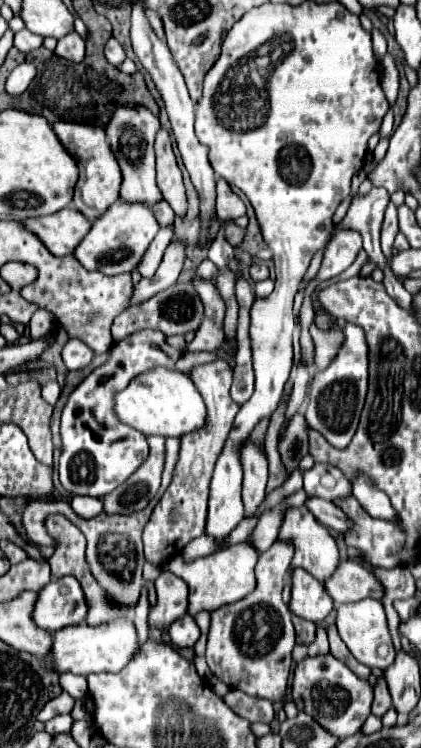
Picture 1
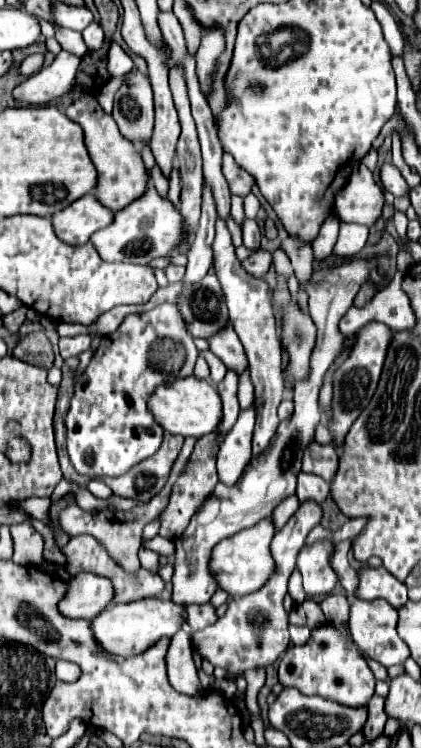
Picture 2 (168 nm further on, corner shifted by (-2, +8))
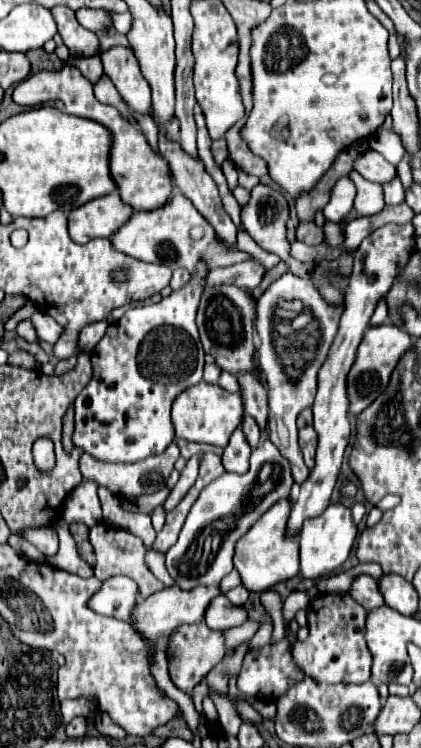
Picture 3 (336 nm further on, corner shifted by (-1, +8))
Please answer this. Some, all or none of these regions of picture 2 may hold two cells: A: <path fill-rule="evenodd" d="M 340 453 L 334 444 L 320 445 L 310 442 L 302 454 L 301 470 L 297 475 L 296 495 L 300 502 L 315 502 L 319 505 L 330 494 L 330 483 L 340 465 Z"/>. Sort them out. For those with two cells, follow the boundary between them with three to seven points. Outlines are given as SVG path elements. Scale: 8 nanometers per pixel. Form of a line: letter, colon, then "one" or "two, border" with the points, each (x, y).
A: two, border (301, 471), (315, 473), (330, 482)

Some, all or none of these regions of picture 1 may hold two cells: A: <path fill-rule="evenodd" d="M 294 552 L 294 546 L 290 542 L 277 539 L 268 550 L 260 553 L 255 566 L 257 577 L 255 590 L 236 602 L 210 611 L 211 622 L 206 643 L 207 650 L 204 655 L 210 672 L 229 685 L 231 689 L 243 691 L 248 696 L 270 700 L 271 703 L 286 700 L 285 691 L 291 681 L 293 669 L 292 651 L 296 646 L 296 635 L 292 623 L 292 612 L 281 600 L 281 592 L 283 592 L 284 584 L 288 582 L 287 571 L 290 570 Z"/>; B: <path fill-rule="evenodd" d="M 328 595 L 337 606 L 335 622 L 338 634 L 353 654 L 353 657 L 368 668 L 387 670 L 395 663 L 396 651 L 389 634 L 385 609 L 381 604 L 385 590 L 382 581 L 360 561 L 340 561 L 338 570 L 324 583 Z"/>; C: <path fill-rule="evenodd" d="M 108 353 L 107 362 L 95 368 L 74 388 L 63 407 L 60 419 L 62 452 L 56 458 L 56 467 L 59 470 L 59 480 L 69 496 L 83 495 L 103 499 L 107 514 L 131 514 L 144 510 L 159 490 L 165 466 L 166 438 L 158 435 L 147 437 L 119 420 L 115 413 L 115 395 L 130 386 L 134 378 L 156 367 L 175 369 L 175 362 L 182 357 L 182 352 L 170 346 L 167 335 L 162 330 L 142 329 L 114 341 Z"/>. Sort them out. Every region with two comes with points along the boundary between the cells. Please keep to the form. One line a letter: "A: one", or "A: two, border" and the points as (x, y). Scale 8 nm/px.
A: one
B: two, border (379, 601), (366, 597), (359, 601), (342, 603), (337, 606)
C: two, border (147, 437), (146, 440), (149, 448), (143, 463), (127, 479), (101, 498)

